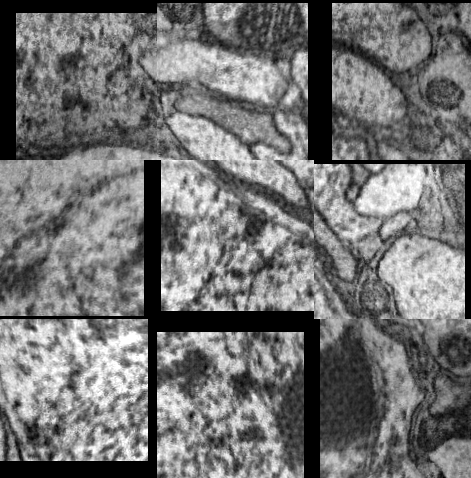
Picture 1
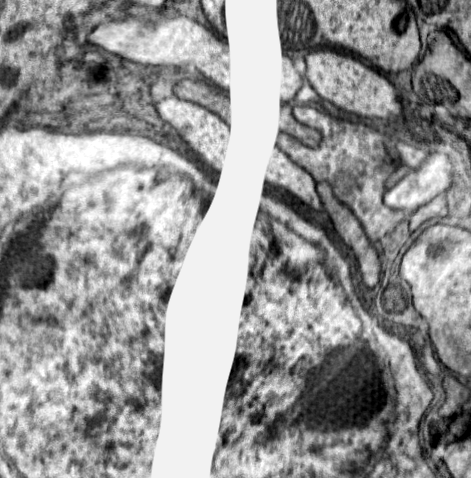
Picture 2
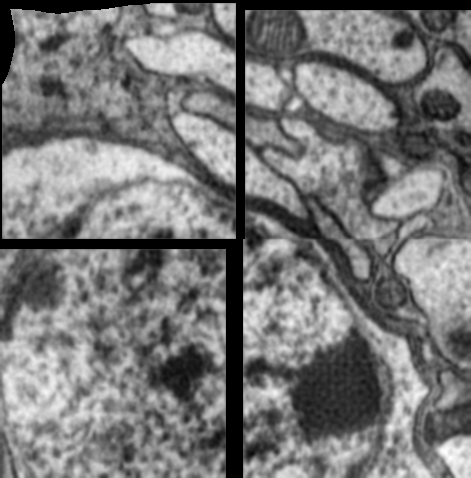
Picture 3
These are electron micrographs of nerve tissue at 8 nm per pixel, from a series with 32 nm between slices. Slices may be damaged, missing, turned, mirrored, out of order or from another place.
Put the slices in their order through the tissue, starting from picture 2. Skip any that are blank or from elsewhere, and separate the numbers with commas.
2, 3, 1

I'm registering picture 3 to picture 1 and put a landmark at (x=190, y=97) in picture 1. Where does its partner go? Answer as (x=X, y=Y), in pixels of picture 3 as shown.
(x=197, y=94)

